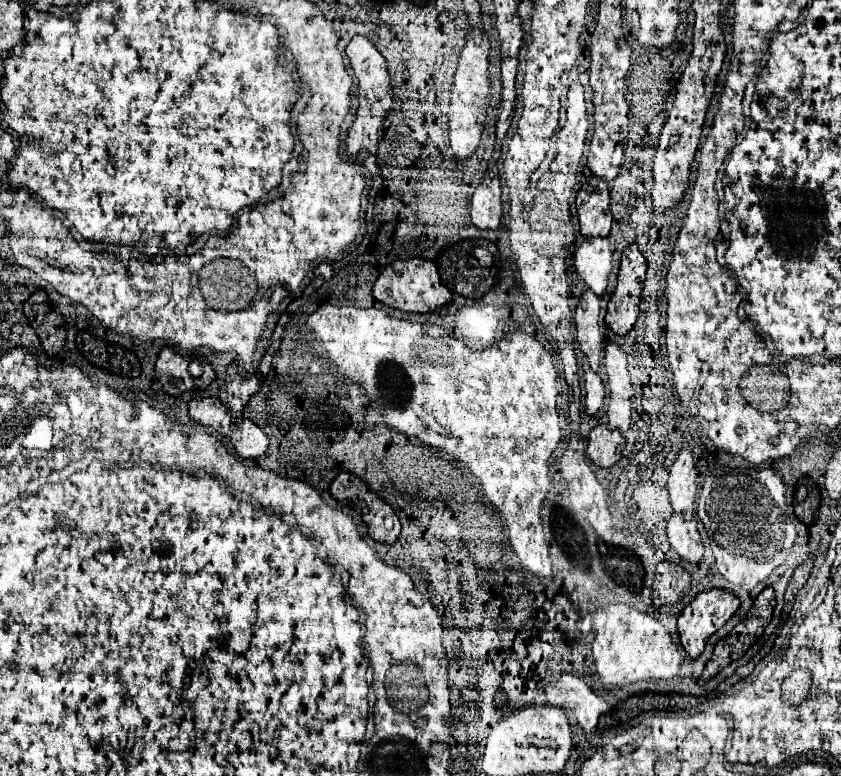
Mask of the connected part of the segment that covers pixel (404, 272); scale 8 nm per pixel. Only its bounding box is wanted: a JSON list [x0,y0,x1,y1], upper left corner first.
[374,257,452,313]

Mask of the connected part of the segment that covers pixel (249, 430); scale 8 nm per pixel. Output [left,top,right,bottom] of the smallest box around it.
[236,413,268,459]

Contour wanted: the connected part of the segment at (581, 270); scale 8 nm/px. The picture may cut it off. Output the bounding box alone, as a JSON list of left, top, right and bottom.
[574,237,612,295]

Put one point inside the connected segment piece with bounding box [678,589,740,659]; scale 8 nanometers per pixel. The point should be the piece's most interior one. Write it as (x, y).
(711, 609)

